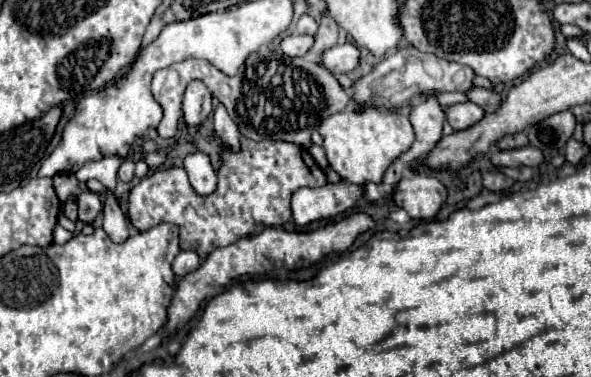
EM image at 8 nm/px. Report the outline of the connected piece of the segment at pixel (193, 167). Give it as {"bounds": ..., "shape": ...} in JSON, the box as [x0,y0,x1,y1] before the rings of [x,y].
{"bounds":[184,151,216,195],"shape":[[[194,151],[184,159],[184,169],[188,173],[190,185],[198,195],[210,195],[216,189],[216,171],[210,159],[202,151]]]}

